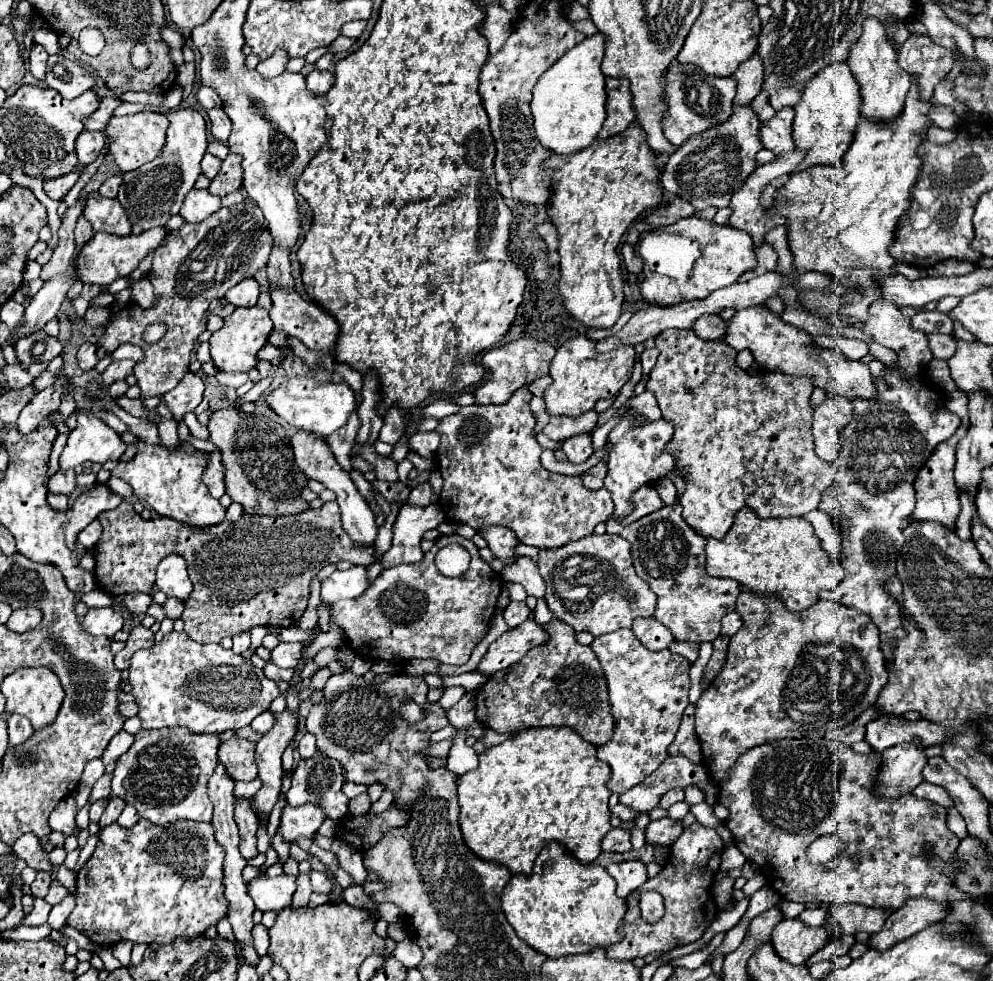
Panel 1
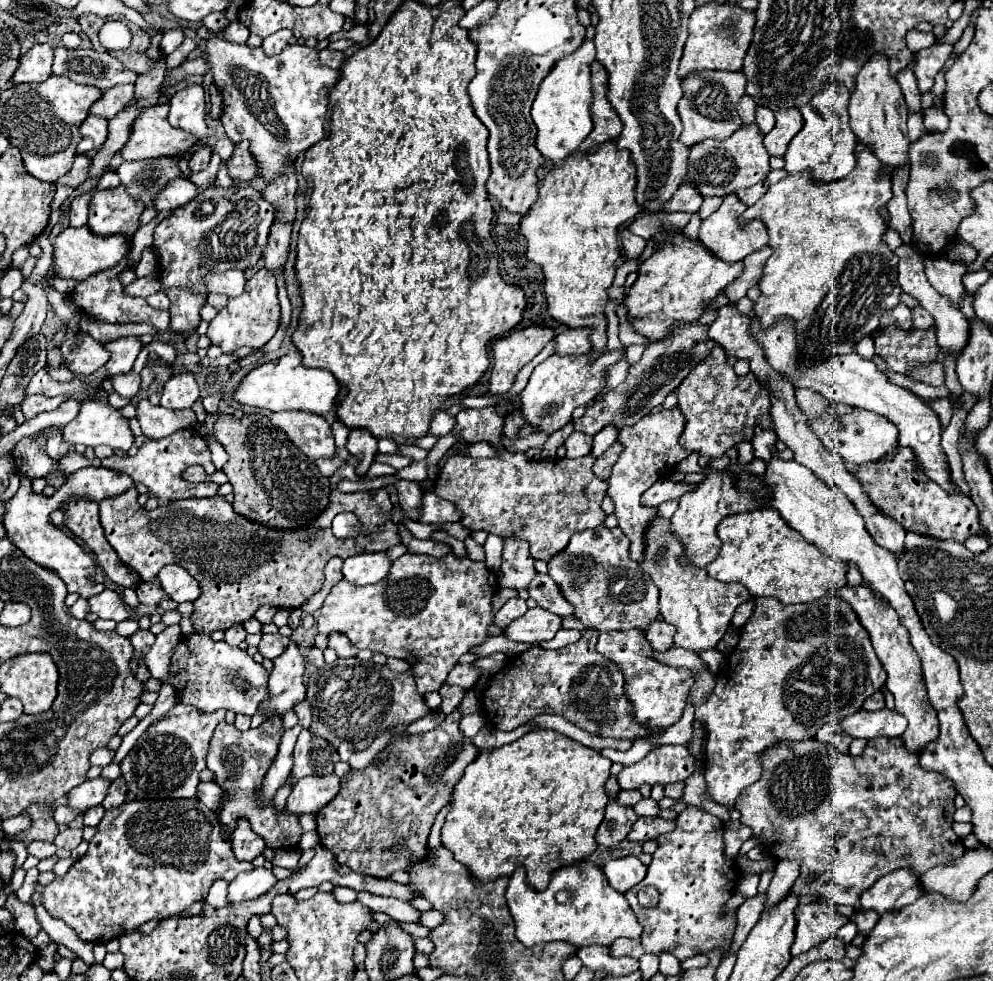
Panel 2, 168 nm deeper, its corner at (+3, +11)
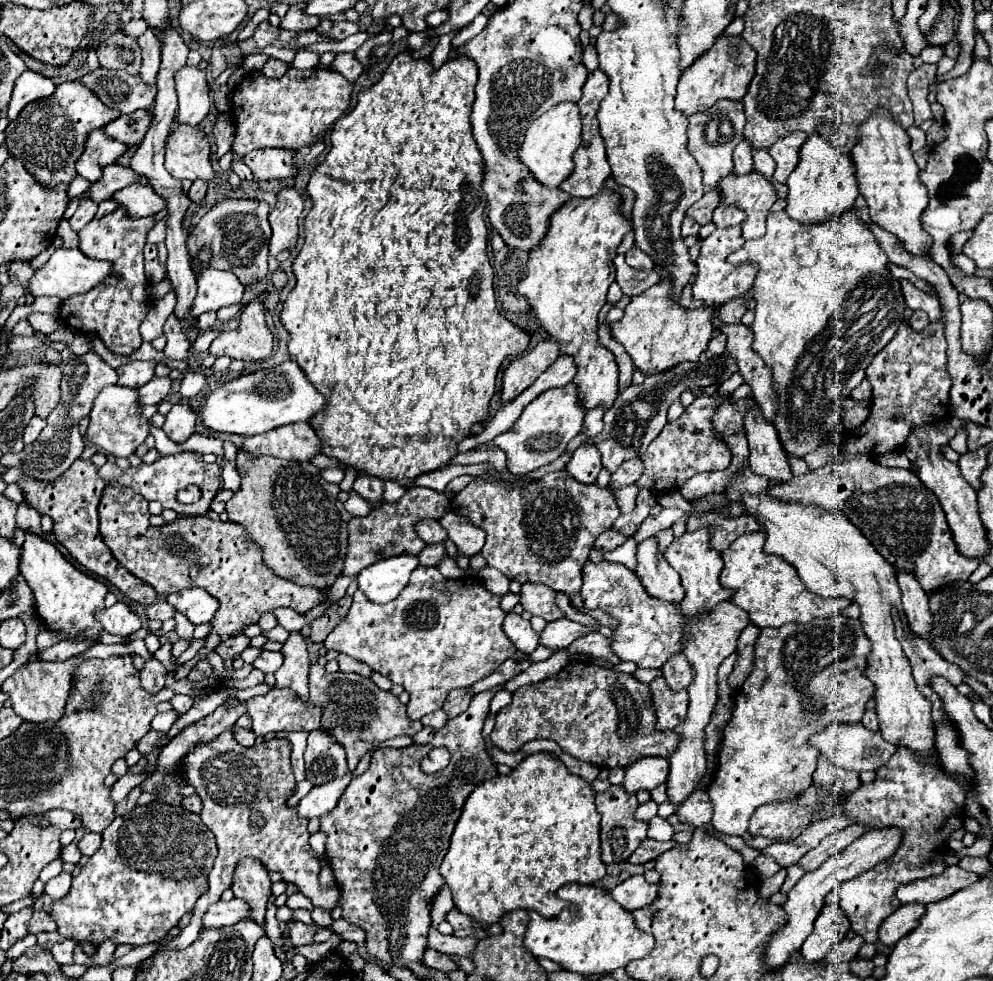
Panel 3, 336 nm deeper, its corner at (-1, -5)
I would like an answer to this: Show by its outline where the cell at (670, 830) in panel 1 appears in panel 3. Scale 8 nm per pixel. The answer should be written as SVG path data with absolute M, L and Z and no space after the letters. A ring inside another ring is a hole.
M646 838L646 840L630 854L628 862L630 862L630 864L646 864L648 860L656 860L662 852L666 852L666 850L670 850L670 848L674 848L674 846L676 846L674 840L670 840L670 842L656 842L656 840L652 840L652 838Z

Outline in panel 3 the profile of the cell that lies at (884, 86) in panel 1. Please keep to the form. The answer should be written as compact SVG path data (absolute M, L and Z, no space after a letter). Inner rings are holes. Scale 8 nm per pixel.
M880 110L860 126L860 142L852 150L852 162L856 166L858 190L870 208L870 220L894 234L906 252L928 256L932 238L920 224L920 214L928 206L928 192L918 180L920 170L908 148L908 134L896 122L890 122L888 114Z

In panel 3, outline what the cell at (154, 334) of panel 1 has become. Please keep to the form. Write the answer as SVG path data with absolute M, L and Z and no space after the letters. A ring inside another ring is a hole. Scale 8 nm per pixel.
M118 208L100 220L94 218L78 232L80 238L78 248L88 258L112 262L112 270L110 276L106 276L90 292L62 300L60 320L64 322L64 326L70 326L84 334L86 332L96 334L114 354L132 354L134 350L140 348L142 338L138 328L150 310L150 296L146 292L150 282L145 274L142 248L146 244L148 230L154 224L156 224L154 216L130 218L122 208Z

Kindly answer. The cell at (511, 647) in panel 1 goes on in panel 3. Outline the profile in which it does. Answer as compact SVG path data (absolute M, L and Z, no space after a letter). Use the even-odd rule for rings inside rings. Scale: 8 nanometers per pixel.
M562 618L562 620L550 622L550 624L546 626L546 630L540 634L540 644L562 650L562 648L568 648L574 640L584 638L584 636L590 634L590 632L598 632L598 628L584 626L584 624L580 624L580 622Z

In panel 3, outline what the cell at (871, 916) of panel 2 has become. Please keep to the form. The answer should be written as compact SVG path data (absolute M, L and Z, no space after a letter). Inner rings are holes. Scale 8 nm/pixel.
M904 904L898 908L888 920L884 920L884 926L880 926L880 942L886 946L894 946L902 936L912 932L920 918L926 914L926 904Z

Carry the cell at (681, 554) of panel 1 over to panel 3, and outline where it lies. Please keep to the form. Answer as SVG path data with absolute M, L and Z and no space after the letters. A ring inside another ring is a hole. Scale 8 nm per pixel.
M720 604L712 616L704 616L704 620L686 620L688 624L688 638L684 640L684 654L690 660L694 668L694 680L688 686L690 694L690 706L686 720L676 728L676 732L682 736L682 744L678 746L676 754L668 758L670 762L670 774L666 780L668 786L668 798L670 804L674 804L674 814L678 812L680 804L700 788L700 778L706 772L706 756L704 756L704 728L714 712L716 700L718 700L718 684L716 684L716 672L720 662L730 656L736 650L736 642L740 632L748 626L748 614L736 606L736 604Z

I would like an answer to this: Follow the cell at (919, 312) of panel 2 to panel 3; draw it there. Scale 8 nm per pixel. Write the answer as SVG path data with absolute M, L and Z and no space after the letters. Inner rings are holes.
M916 310L912 316L910 316L910 326L916 330L916 332L920 332L922 328L926 328L928 326L928 314L924 312L924 310Z

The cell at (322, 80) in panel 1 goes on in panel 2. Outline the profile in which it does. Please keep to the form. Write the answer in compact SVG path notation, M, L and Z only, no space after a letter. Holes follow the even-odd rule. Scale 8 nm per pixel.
M322 50L320 52L320 62L328 68L338 68L344 60L344 54L342 52L330 52L330 50Z

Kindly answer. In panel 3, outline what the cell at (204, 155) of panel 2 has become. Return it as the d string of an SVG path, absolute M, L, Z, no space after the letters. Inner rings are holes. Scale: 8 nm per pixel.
M196 180L196 182L192 182L192 188L190 188L190 192L188 192L188 198L190 198L194 204L200 204L200 202L204 200L206 192L208 192L208 184L206 184L204 180Z

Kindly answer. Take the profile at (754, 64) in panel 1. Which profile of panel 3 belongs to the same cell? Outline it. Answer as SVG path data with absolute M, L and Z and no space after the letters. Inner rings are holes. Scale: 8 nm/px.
M740 142L734 148L734 174L748 174L752 172L752 150L748 148L748 142Z

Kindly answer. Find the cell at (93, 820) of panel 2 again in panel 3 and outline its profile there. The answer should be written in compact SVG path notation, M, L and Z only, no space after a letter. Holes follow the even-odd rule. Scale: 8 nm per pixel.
M84 834L84 838L78 842L78 850L82 852L82 856L92 856L102 844L102 836L100 834Z

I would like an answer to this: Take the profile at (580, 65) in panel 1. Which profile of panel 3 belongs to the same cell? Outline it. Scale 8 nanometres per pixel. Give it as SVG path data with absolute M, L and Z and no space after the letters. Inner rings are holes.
M564 102L544 112L538 120L532 122L532 126L524 136L522 146L518 148L516 158L528 168L528 172L534 176L536 182L548 188L556 188L570 176L572 152L580 146L580 140L582 140L582 120L580 120L578 106L572 102Z

